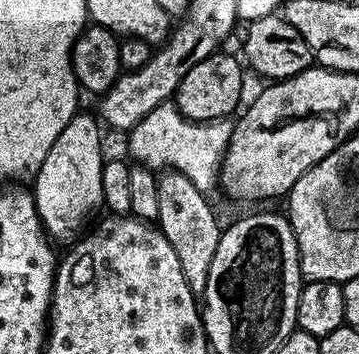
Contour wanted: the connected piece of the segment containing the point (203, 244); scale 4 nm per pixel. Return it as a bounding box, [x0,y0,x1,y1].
[157,169,223,295]

